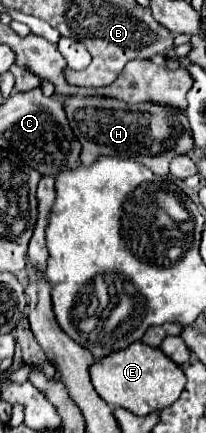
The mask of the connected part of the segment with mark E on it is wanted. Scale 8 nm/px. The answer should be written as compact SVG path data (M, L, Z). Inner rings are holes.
M135 341L127 349L113 351L111 355L107 355L103 359L95 359L93 365L89 367L89 373L91 373L93 387L101 395L101 399L105 399L113 407L129 409L135 415L149 415L151 411L159 411L159 409L165 409L165 407L173 405L173 401L179 399L179 395L185 387L185 373L181 371L181 367L175 365L161 349L151 349L143 341Z

